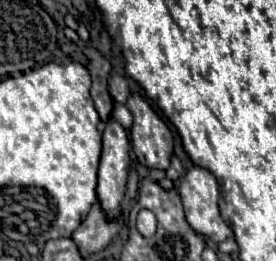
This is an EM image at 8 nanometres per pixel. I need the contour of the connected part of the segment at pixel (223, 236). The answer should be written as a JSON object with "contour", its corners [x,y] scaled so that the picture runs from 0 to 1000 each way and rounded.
{"contour":[[[699,636],[656,690],[649,743],[670,789],[678,851],[736,904],[772,927],[808,927],[844,904],[844,881],[808,851],[786,766],[793,766],[793,705],[779,674],[728,644]]]}

